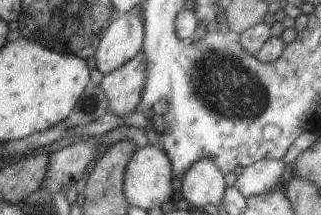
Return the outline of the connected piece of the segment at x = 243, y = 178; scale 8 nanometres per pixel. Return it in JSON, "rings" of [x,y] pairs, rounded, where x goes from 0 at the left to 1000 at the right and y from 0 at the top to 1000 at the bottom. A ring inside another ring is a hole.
{"rings":[[[819,730],[819,740],[757,777],[757,795],[732,833],[732,879],[763,926],[776,926],[776,916],[813,907],[813,898],[838,888],[844,870],[857,870],[863,851],[888,842],[894,814],[900,814],[900,777],[882,758],[882,740],[857,749],[857,740]]]}

